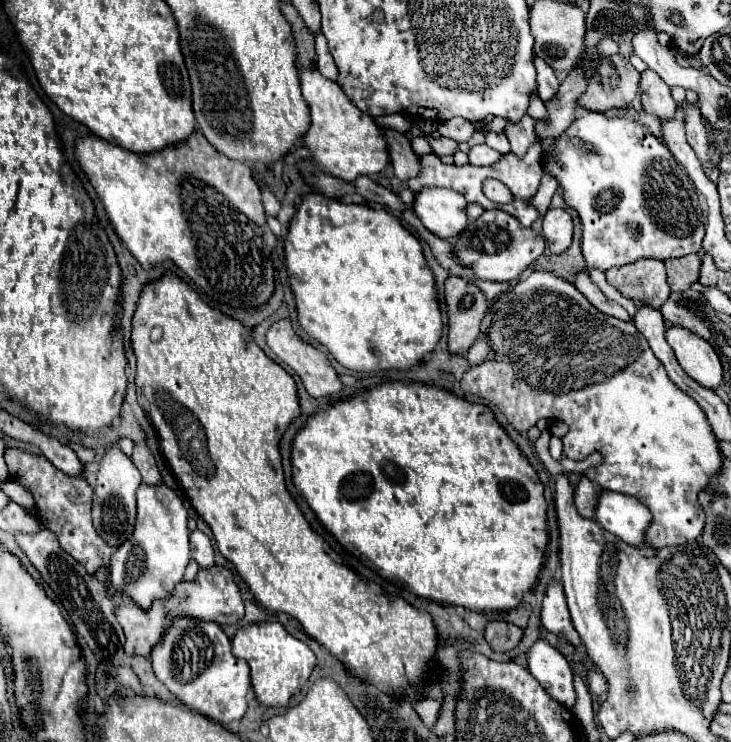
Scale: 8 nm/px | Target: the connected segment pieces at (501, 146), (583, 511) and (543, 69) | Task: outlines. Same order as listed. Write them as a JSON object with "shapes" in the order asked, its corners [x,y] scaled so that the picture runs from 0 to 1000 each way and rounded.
{"shapes":[[[[665,181],[665,194],[670,197],[670,199],[676,199],[676,202],[681,202],[684,208],[692,208],[692,205],[698,205],[698,191],[695,191],[695,186],[692,186],[692,181]]],[[[804,644],[793,647],[793,652],[788,655],[788,663],[785,663],[785,682],[793,695],[813,698],[813,677],[815,677],[815,666],[821,660],[824,658],[813,655],[813,650],[807,650]]],[[[731,78],[731,89],[733,89],[733,113],[736,113],[736,129],[750,137],[761,124],[763,124],[763,105],[758,100],[758,94],[752,94],[752,89],[739,81]]]]}

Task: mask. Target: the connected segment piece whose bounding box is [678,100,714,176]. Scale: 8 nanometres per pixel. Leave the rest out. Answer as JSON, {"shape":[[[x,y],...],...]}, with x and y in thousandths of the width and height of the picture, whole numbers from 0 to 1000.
{"shape":[[[940,135],[927,140],[938,154],[938,186],[944,191],[944,197],[949,199],[958,221],[960,221],[960,229],[966,237],[974,237],[977,232],[977,221],[971,221],[971,213],[969,208],[963,205],[963,194],[966,194],[966,175],[963,175],[963,167],[960,167],[960,158],[958,148],[947,143]]]}

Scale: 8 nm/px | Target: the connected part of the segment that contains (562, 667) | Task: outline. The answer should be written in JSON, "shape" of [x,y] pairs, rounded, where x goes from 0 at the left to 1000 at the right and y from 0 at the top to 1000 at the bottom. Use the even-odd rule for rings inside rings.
{"shape":[[[733,863],[722,876],[722,903],[725,908],[774,954],[782,954],[788,946],[788,933],[782,925],[782,900],[777,889],[758,876],[750,865]]]}

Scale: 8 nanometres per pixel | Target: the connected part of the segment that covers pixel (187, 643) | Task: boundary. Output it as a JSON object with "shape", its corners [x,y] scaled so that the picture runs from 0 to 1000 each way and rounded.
{"shape":[[[238,830],[233,833],[233,844],[227,844],[219,865],[205,879],[205,892],[213,914],[257,954],[312,978],[317,970],[328,970],[337,962],[337,935],[342,930],[342,900],[334,889],[317,881],[315,860],[295,838],[276,838],[263,830]]]}

